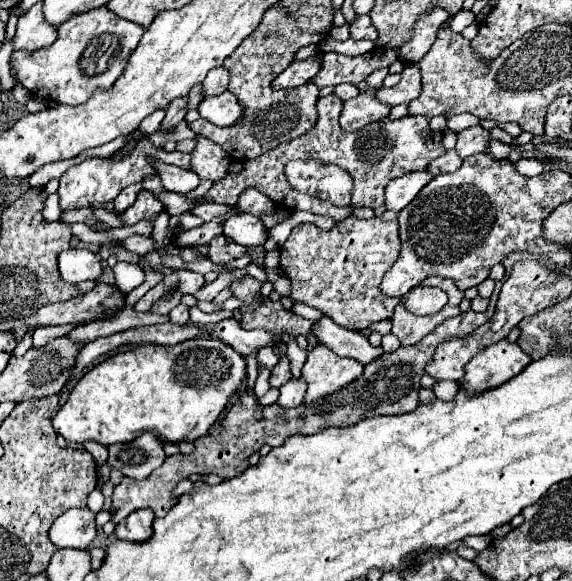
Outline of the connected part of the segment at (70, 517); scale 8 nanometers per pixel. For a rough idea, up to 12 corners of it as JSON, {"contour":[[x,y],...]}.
{"contour":[[64,512],[50,528],[56,548],[88,548],[96,536],[94,512]]}

